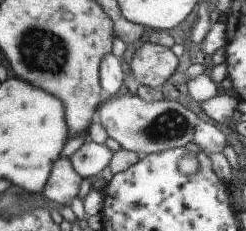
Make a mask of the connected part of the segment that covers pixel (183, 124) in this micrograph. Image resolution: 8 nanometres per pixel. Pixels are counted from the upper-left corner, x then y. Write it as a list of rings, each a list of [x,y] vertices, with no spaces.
[[[129,91],[101,106],[98,119],[109,136],[126,149],[139,152],[141,157],[175,147],[186,147],[194,140],[194,128],[199,121],[195,113],[174,98],[148,103],[141,100],[138,94],[133,96]]]

